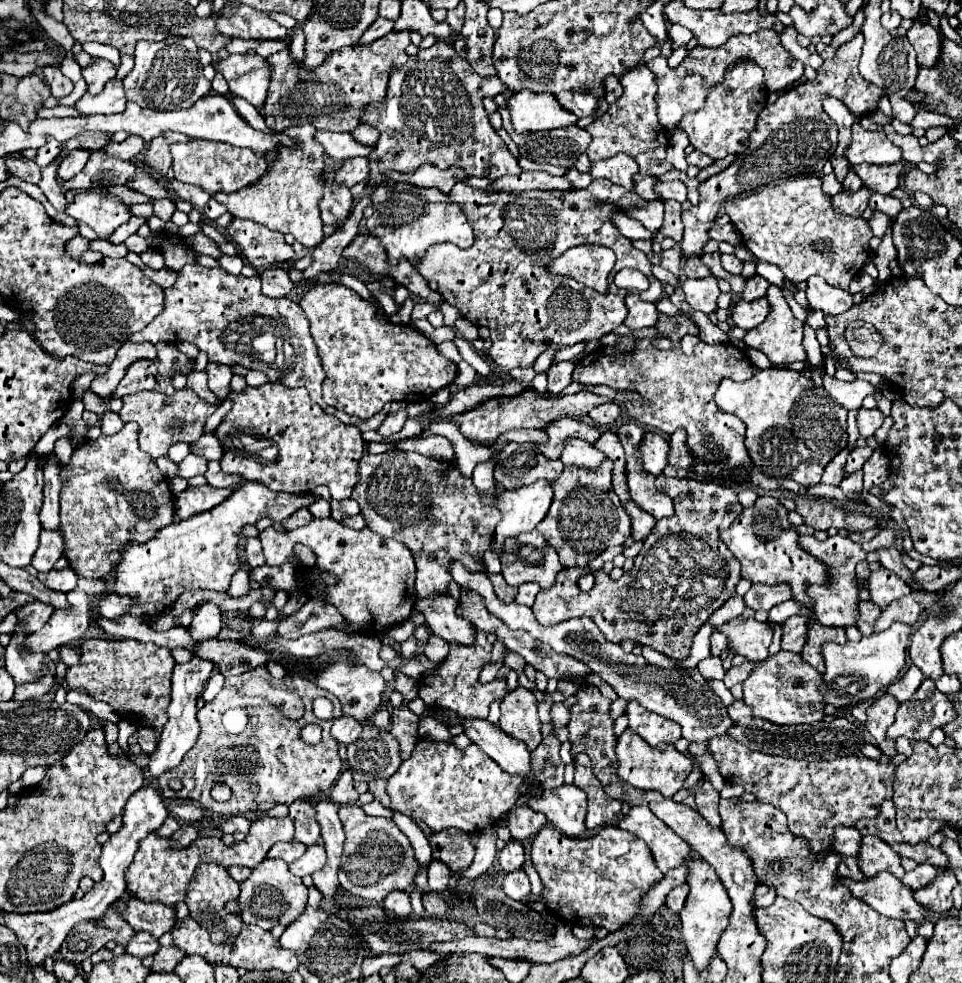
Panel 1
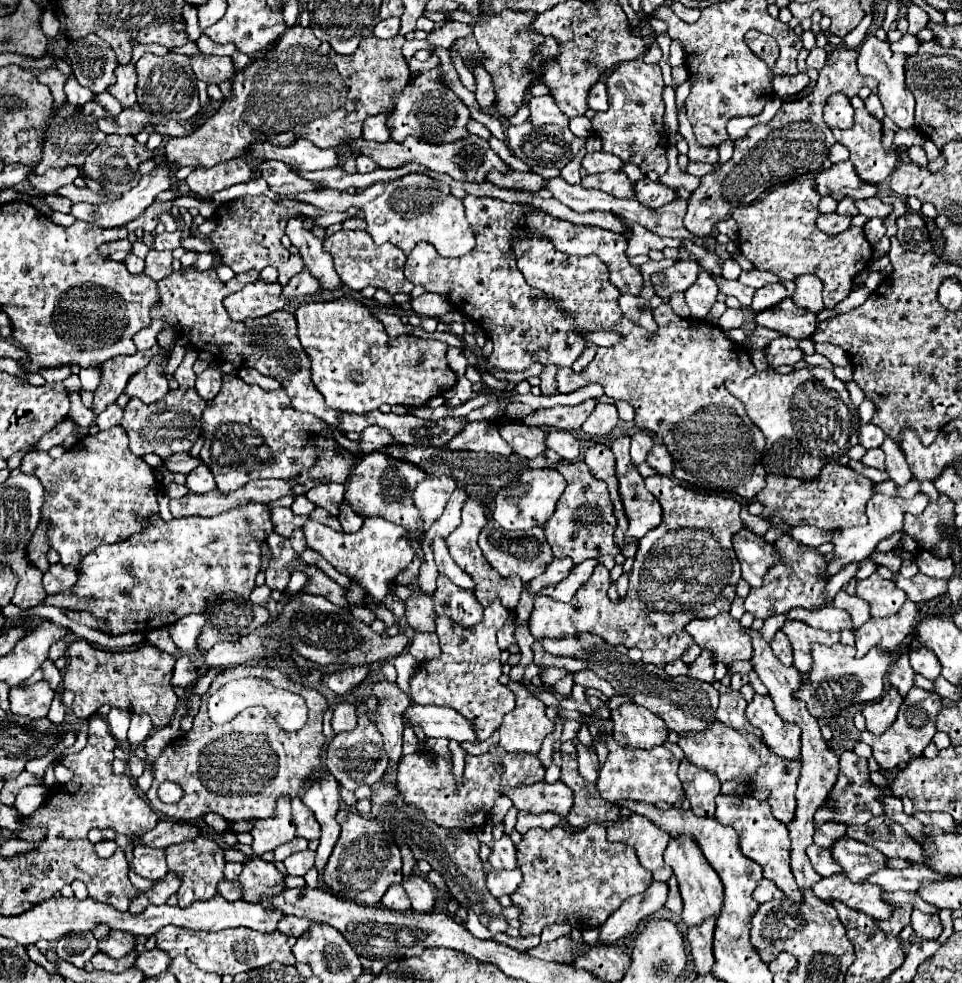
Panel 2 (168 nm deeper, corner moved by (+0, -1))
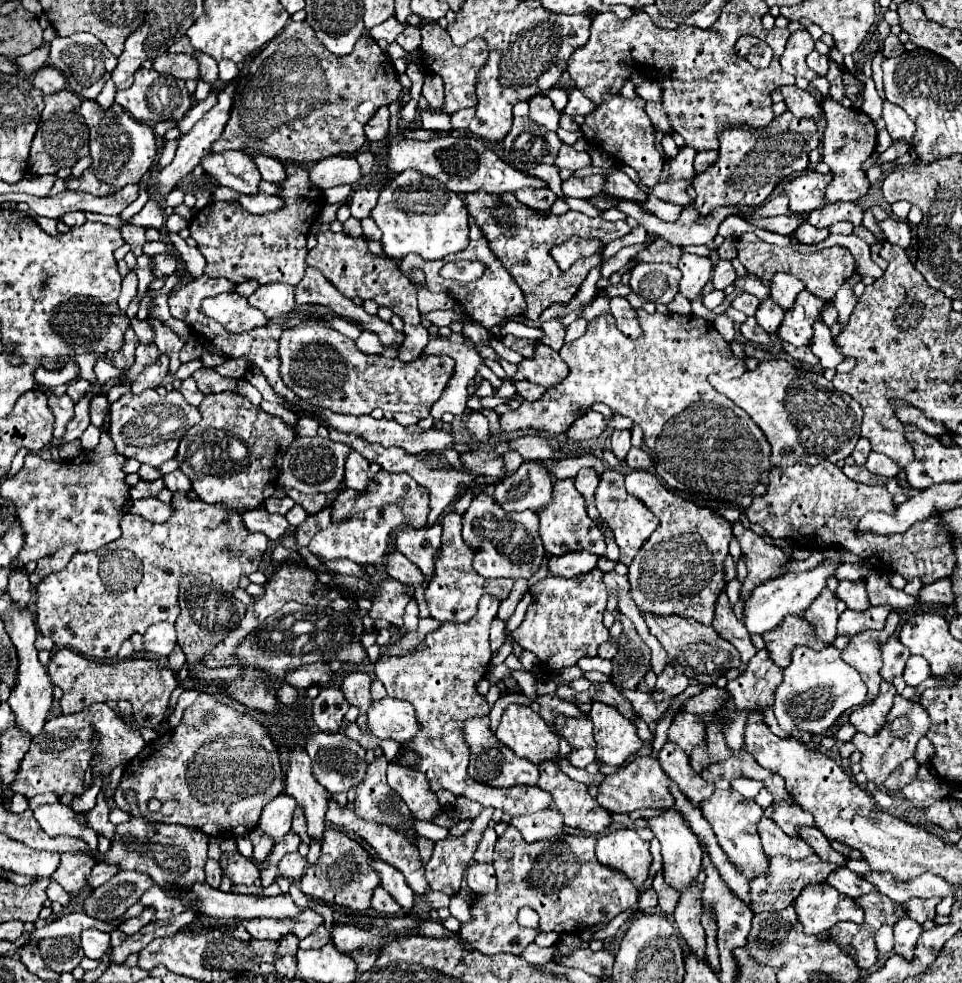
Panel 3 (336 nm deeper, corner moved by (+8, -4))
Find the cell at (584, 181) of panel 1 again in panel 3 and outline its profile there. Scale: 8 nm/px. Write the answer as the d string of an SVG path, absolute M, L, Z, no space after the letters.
M589 175L589 177L569 177L561 187L563 187L563 193L569 197L587 199L601 193L603 185L605 185L603 175Z

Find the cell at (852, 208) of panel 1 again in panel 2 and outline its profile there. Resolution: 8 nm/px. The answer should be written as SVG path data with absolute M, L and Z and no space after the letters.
M833 212L833 214L825 214L825 216L819 216L817 218L817 228L821 230L821 232L825 232L825 234L841 234L841 232L845 232L847 228L849 228L849 224L851 224L851 218L847 218L847 216L839 216L837 212Z

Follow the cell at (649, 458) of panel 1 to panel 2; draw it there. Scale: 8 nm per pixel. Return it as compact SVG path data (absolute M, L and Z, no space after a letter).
M637 432L631 436L631 460L635 464L645 462L645 454L653 448L653 440L645 432Z

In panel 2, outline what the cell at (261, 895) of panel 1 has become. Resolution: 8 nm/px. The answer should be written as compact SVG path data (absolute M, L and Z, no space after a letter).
M259 858L243 864L239 882L243 886L245 902L257 902L257 898L261 898L261 894L265 894L265 898L269 898L269 894L277 894L277 890L285 890L283 874L275 868L275 864L259 860Z

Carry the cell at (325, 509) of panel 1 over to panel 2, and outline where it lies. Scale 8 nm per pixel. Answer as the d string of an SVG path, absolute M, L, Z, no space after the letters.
M297 496L295 500L293 500L293 504L291 504L291 510L293 510L293 514L309 514L311 510L315 510L311 504L309 504L309 500L305 498L305 496Z

